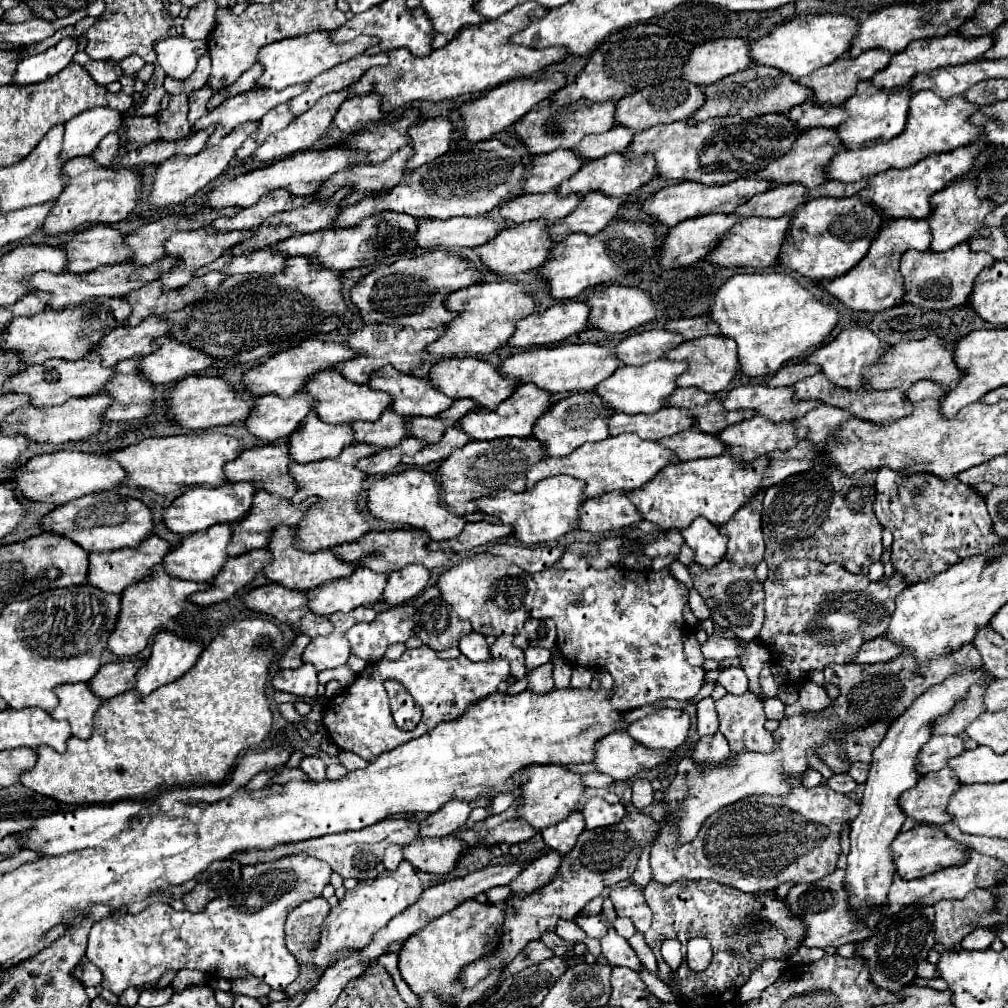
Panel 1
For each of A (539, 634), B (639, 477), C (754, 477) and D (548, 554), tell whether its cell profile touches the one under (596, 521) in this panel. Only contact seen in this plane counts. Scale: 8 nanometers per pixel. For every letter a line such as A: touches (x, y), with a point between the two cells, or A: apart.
A: apart
B: touches (607, 493)
C: touches (634, 505)
D: apart

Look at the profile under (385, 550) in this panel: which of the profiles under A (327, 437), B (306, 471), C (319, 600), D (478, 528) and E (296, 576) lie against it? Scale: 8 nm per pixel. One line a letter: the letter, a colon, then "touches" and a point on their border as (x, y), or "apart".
A: apart
B: touches (351, 541)
C: touches (373, 569)
D: touches (438, 549)
E: touches (344, 559)

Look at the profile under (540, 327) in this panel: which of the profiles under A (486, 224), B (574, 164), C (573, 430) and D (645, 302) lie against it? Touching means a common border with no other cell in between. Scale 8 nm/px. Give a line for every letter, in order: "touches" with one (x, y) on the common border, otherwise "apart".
A: apart
B: apart
C: apart
D: touches (590, 312)

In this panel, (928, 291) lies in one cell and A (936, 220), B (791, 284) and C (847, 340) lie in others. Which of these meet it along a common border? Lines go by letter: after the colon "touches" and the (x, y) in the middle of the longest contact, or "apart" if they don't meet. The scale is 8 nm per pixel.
A: touches (947, 249)
B: apart
C: apart

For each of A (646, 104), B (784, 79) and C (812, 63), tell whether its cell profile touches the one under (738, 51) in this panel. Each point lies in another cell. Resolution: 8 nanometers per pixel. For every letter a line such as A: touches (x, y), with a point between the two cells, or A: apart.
A: touches (692, 82)
B: touches (728, 75)
C: touches (749, 52)

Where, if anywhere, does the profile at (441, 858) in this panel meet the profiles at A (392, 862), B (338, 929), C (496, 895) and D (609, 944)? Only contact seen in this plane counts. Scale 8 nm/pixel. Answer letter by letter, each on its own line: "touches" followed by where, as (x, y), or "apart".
A: touches (402, 852)
B: touches (412, 864)
C: apart
D: apart

